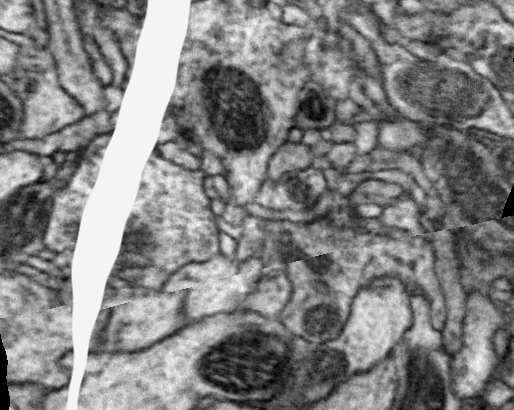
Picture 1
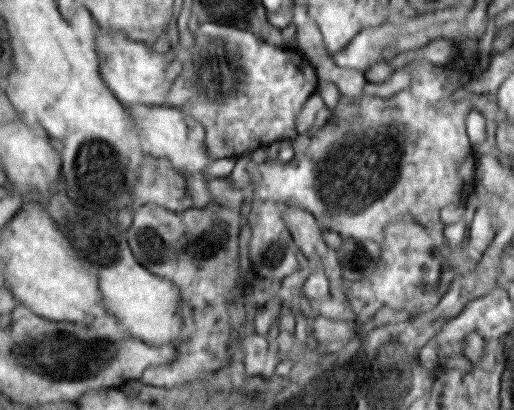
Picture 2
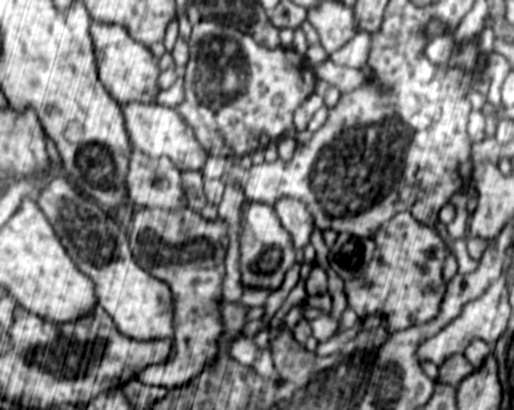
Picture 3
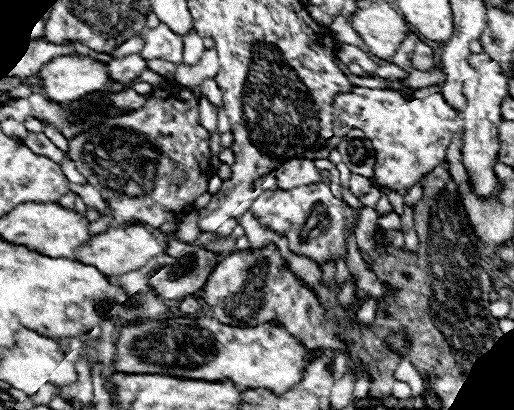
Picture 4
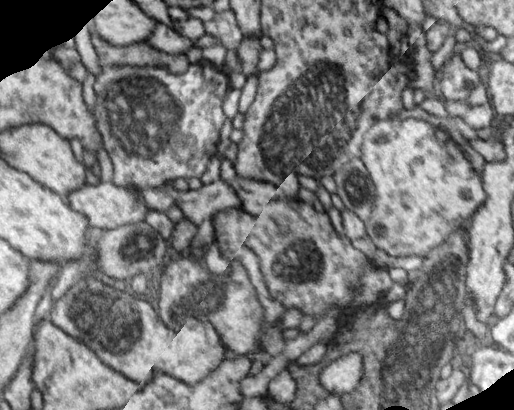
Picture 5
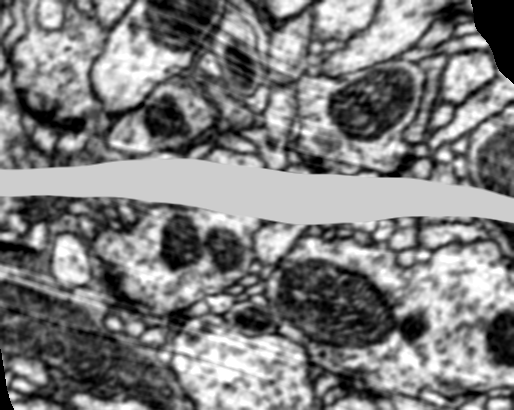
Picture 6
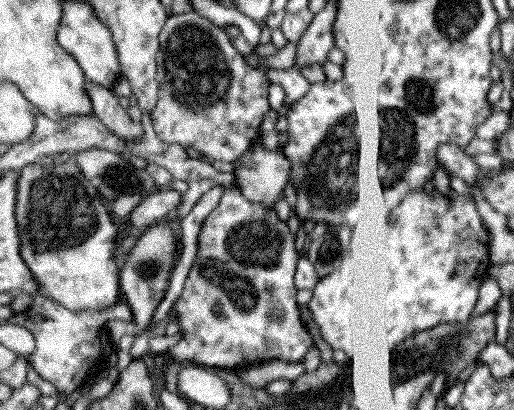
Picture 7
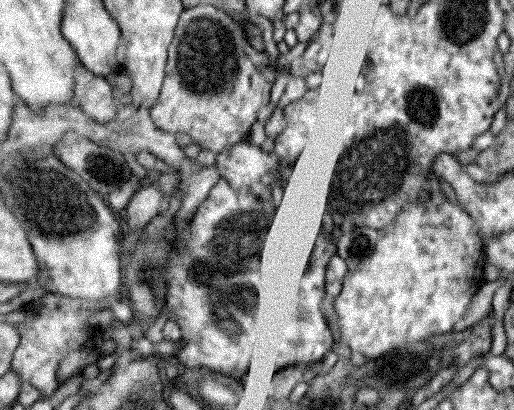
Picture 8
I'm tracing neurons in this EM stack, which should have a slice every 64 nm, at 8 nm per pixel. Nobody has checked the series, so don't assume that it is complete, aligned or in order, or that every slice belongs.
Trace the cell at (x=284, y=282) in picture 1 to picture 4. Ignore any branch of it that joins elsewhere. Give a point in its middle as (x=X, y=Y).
(x=182, y=272)

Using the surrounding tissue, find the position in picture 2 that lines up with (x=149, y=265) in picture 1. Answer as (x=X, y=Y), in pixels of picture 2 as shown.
(x=199, y=91)

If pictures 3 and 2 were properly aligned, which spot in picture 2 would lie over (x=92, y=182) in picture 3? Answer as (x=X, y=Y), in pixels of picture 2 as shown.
(x=92, y=182)

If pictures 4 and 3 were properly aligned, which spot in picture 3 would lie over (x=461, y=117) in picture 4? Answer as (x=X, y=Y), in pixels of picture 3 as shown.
(x=443, y=321)

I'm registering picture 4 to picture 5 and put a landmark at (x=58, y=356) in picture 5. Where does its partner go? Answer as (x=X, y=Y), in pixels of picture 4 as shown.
(x=130, y=401)

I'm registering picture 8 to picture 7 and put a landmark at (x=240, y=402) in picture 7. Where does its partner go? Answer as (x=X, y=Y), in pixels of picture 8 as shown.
(x=272, y=408)

